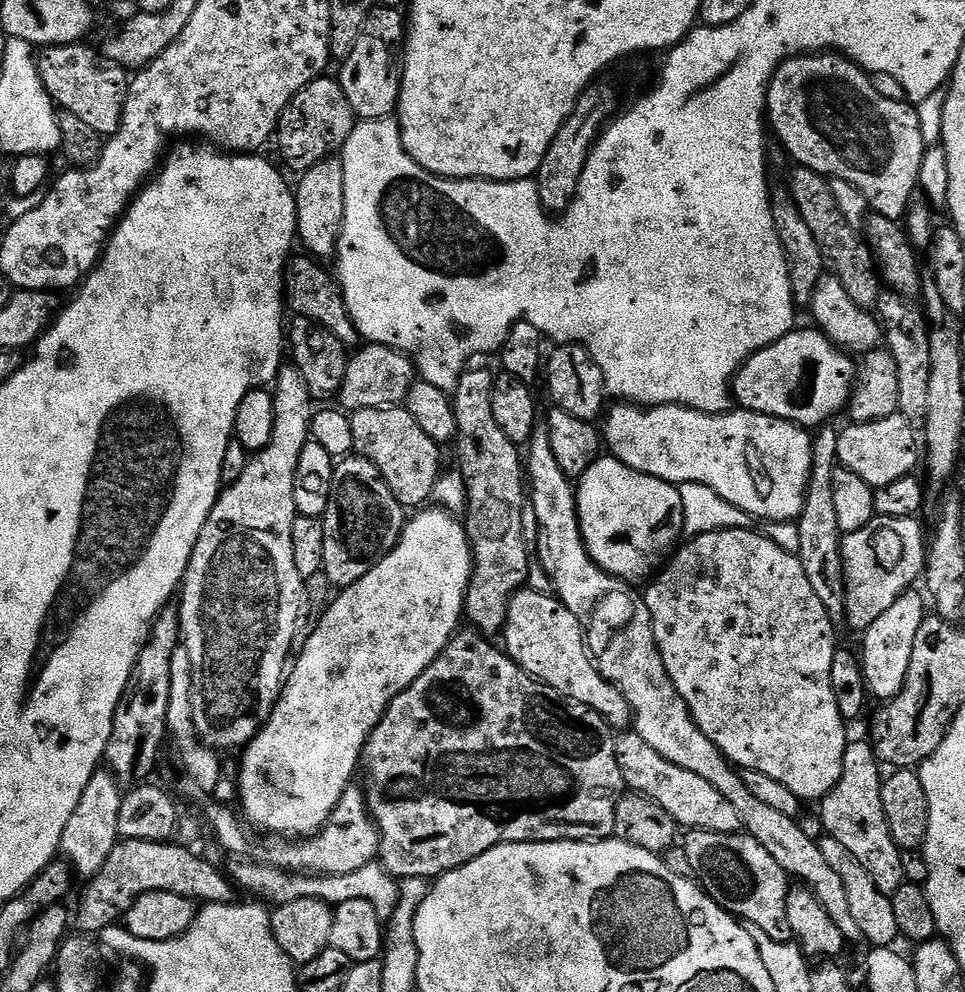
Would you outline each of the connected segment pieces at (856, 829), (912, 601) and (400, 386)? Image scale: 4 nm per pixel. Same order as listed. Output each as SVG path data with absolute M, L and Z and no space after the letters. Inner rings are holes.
M853 739L846 746L846 754L842 758L842 778L819 801L820 820L824 823L823 831L833 836L874 878L874 886L882 890L889 898L893 897L897 890L906 881L902 870L902 849L896 845L890 834L890 826L886 822L886 810L882 806L882 765L876 759L876 752L867 739Z
M916 590L903 592L902 595L863 633L864 652L862 667L864 669L864 687L869 697L876 702L893 700L906 682L906 670L910 670L910 654L914 654L914 638L918 635L918 626L926 618L924 612L925 597L919 596Z
M365 343L351 353L346 366L346 378L338 393L339 407L349 413L363 408L391 408L403 405L410 386L417 379L415 364L403 352L390 346Z

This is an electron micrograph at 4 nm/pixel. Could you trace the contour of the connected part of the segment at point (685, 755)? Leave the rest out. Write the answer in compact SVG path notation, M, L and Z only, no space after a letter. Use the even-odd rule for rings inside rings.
M537 430L526 445L526 480L530 485L530 506L534 510L538 526L538 542L534 546L535 555L536 552L540 555L540 564L548 571L548 576L556 587L555 595L567 606L570 614L578 618L578 622L584 628L586 647L596 667L621 692L626 702L630 702L635 732L653 750L658 750L658 754L662 754L666 762L674 762L674 766L682 766L682 770L690 770L690 774L698 774L698 778L706 778L706 782L710 782L710 786L714 786L714 790L718 790L718 794L722 794L722 798L726 798L726 802L730 802L730 806L738 810L743 831L758 842L762 842L762 846L766 846L766 851L770 853L770 858L774 858L774 862L778 862L778 866L782 866L782 870L788 873L793 881L811 890L818 898L818 902L826 906L826 914L830 914L834 926L838 926L845 941L859 941L861 934L858 930L858 922L854 922L850 914L850 898L846 898L846 886L842 886L842 878L838 878L838 873L826 863L826 857L822 854L819 843L815 839L811 840L796 825L797 821L793 817L765 806L762 802L758 802L758 798L754 798L754 794L750 794L743 775L722 755L718 746L714 746L714 742L706 738L706 734L694 722L682 694L678 694L662 662L662 654L654 638L650 610L646 606L643 595L639 591L635 592L632 589L635 587L629 581L619 580L617 576L603 572L585 550L584 539L580 533L580 519L576 513L576 488L573 481L562 470L562 466L558 466L558 461L554 459L554 450L550 450L547 431Z

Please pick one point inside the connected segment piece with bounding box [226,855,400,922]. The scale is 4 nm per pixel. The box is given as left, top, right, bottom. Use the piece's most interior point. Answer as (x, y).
(374, 884)

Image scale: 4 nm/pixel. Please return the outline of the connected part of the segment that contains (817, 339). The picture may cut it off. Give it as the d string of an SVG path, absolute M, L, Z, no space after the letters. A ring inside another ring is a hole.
M815 327L799 328L758 350L736 371L736 377L732 379L732 399L743 411L777 416L778 419L798 424L805 430L816 430L827 425L831 416L836 416L839 412L841 415L848 406L849 397L845 395L838 397L829 408L816 412L816 407L828 388L832 368L845 368L852 374L857 371L858 364L849 353L837 348Z

